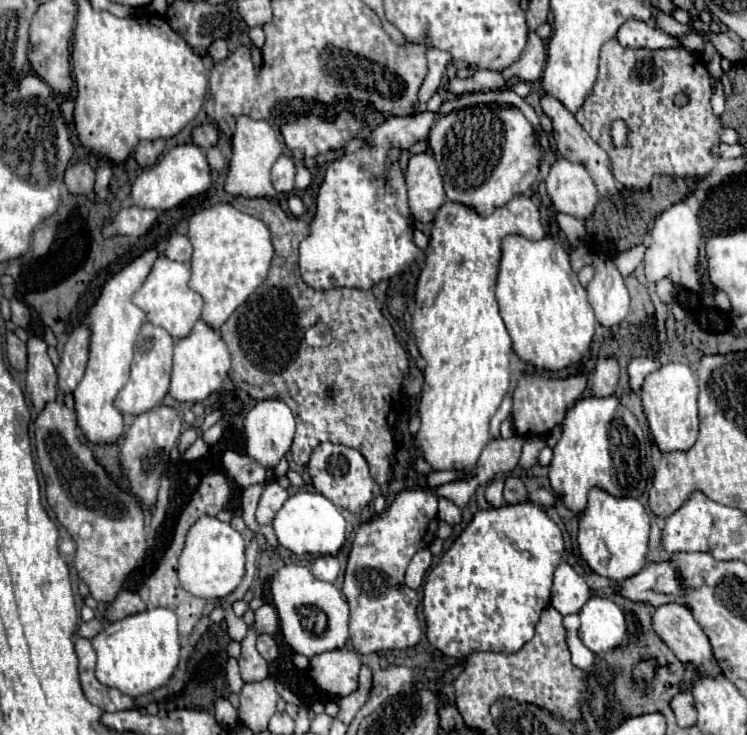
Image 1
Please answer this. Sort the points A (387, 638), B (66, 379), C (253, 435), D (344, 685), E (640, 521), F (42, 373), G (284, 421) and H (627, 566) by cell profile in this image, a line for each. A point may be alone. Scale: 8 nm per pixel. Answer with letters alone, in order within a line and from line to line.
A
B
C G
D
E H
F

